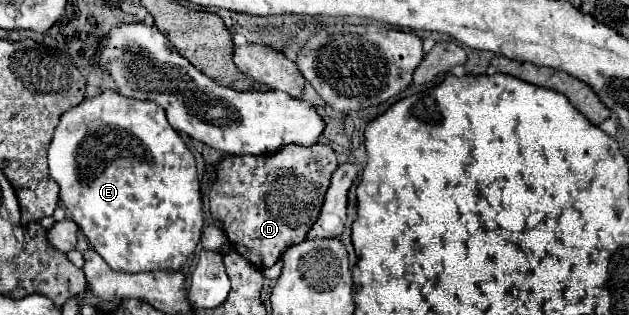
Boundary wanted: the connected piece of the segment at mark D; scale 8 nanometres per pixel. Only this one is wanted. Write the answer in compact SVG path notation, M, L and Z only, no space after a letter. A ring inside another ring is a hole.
M290 144L272 156L226 156L216 166L210 212L222 222L232 248L256 268L266 270L288 246L306 240L336 168L336 154L326 144L308 148Z

